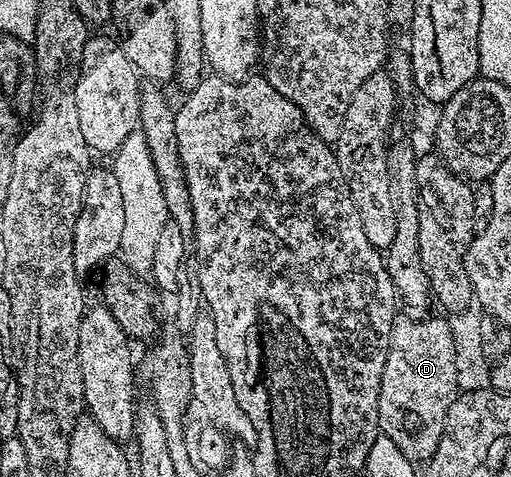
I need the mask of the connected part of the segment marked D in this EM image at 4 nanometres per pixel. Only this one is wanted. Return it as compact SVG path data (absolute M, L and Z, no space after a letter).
M443 318L429 319L426 323L394 322L387 365L383 365L383 381L379 385L379 401L377 416L382 434L395 441L395 445L414 460L428 461L436 452L440 437L446 431L449 423L448 410L453 400L458 396L455 375L455 342L448 322Z

